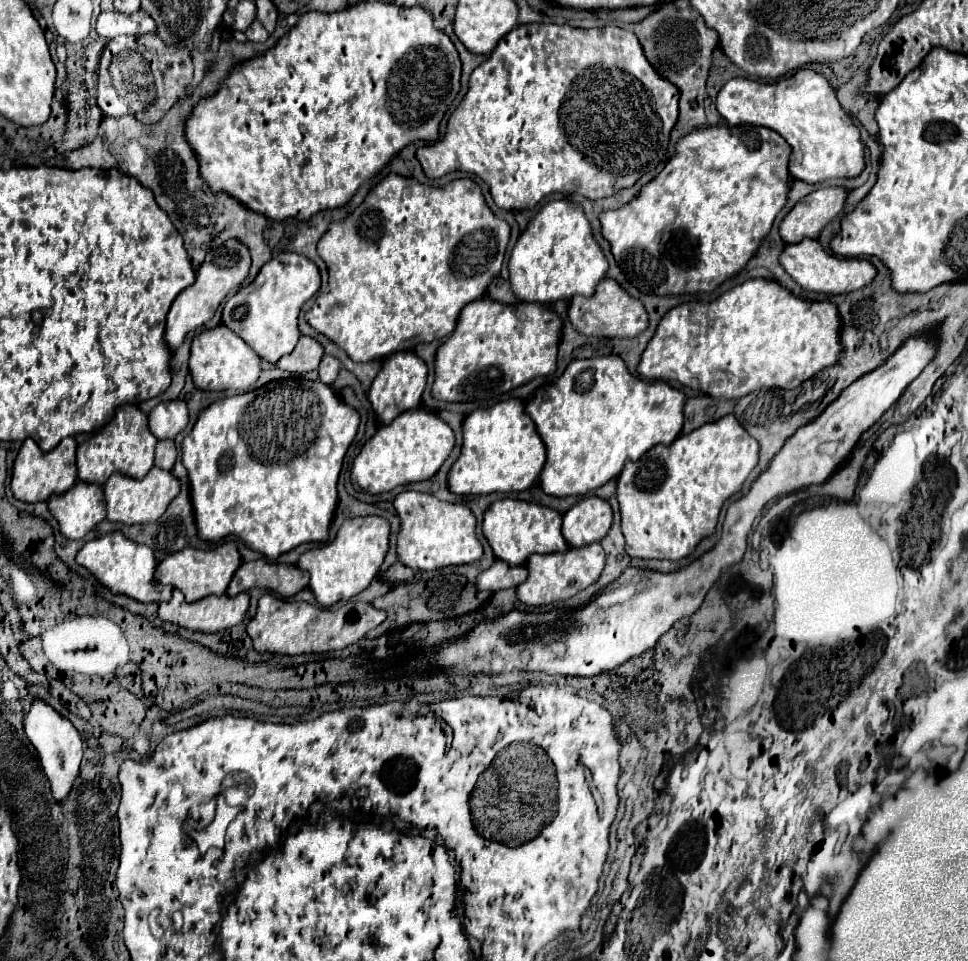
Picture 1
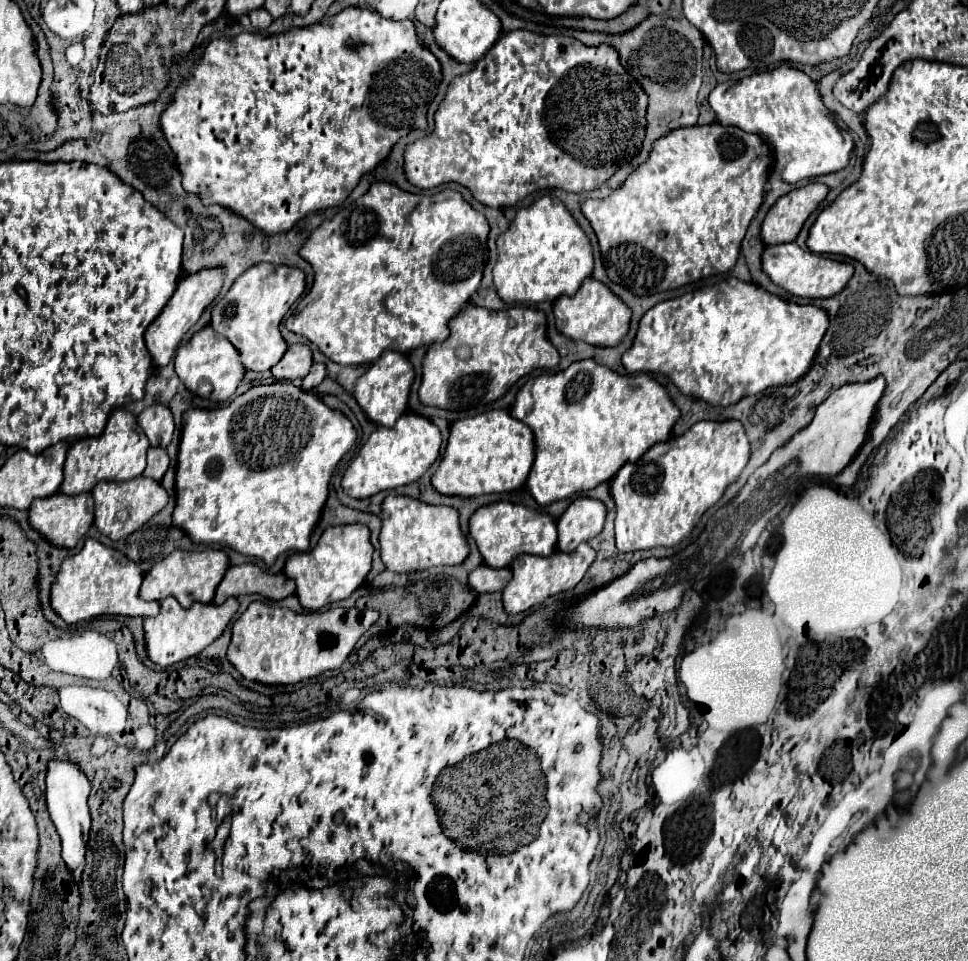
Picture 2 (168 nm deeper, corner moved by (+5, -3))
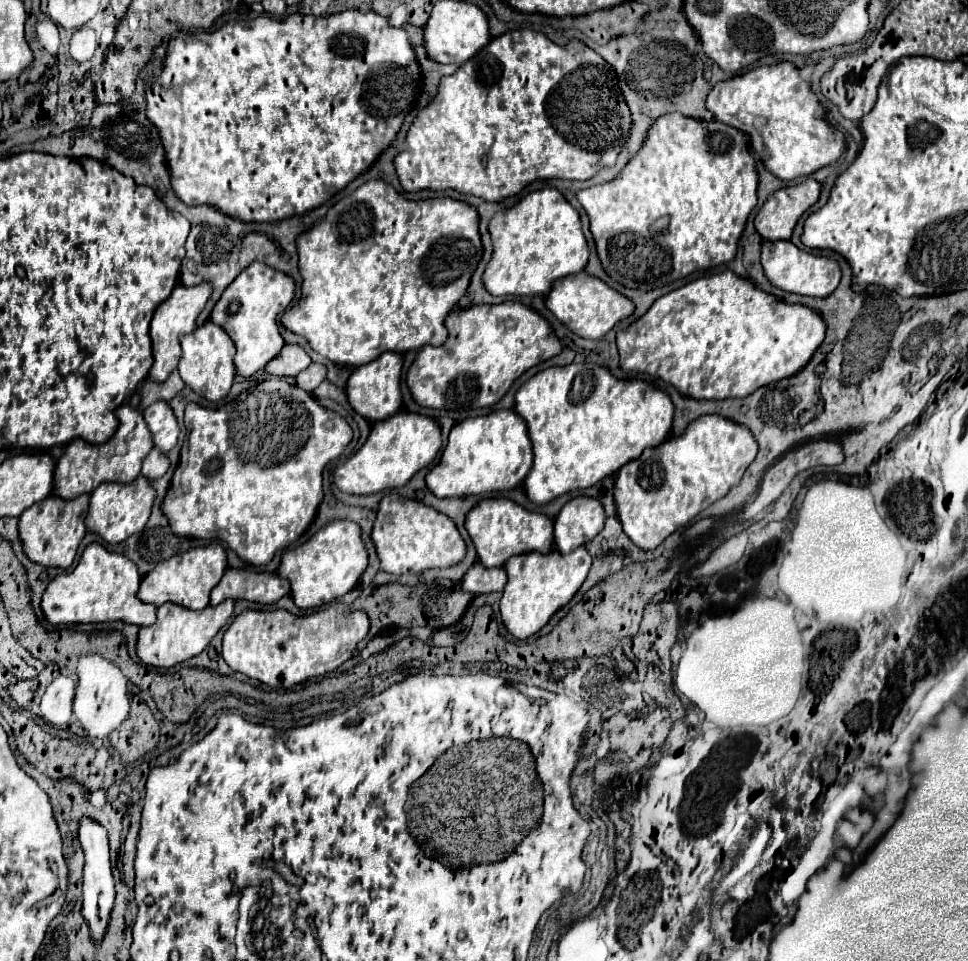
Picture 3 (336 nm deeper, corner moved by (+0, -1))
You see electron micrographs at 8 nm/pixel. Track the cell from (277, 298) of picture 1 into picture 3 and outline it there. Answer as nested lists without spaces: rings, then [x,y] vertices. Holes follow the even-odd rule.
[[[264,263],[248,265],[222,293],[220,301],[214,305],[210,319],[220,325],[236,343],[236,369],[240,375],[250,377],[256,371],[264,369],[284,347],[284,339],[278,331],[276,319],[286,311],[296,293],[296,281],[276,271]]]

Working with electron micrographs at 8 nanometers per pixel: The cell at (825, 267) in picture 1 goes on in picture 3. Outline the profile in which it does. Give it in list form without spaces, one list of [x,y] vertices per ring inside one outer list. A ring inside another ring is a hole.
[[[764,241],[762,243],[762,267],[768,281],[782,291],[810,295],[810,297],[828,297],[836,291],[842,279],[840,265],[830,257],[816,257],[798,249],[792,241]]]

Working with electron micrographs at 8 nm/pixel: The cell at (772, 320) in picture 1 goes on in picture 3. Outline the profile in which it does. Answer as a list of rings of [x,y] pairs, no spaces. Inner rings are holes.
[[[728,269],[716,275],[698,277],[656,299],[646,315],[618,333],[616,343],[620,367],[624,371],[656,375],[692,399],[728,399],[748,397],[768,383],[798,373],[822,343],[824,333],[826,323],[820,313],[806,305],[788,305]]]

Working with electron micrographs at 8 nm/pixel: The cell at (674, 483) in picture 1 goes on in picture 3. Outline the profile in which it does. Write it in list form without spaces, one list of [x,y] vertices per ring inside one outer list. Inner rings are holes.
[[[718,415],[698,417],[680,437],[646,449],[638,461],[630,461],[616,473],[614,499],[624,533],[640,549],[656,549],[668,535],[690,525],[698,513],[722,499],[756,453],[758,445],[748,427]]]

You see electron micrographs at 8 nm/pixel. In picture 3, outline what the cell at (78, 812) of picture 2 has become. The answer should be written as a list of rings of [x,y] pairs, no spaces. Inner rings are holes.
[[[82,817],[78,821],[78,835],[76,835],[82,853],[84,853],[84,873],[82,873],[82,893],[84,893],[84,907],[82,915],[90,925],[92,939],[98,943],[102,939],[102,933],[106,933],[106,919],[110,915],[110,909],[114,905],[114,881],[112,881],[112,871],[110,871],[110,855],[108,855],[108,835],[106,829],[90,819]]]

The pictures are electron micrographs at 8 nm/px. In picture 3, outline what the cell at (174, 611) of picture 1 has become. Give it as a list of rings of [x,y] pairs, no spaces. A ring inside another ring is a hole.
[[[226,599],[222,605],[208,605],[202,611],[192,611],[176,603],[164,603],[158,607],[158,619],[150,627],[142,627],[138,633],[138,647],[136,653],[146,665],[154,667],[174,667],[206,649],[212,637],[228,623],[234,611],[234,601]]]

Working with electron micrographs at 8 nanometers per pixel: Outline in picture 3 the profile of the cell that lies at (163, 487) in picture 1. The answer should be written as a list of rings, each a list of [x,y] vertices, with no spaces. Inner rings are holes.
[[[136,477],[130,483],[102,483],[90,495],[90,509],[86,515],[86,527],[98,533],[104,541],[116,545],[134,533],[140,533],[152,513],[156,491],[146,477]]]

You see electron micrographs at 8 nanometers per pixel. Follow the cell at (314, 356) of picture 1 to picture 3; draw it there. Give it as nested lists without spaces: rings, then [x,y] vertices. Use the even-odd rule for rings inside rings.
[[[284,345],[284,349],[266,365],[266,371],[276,377],[296,377],[310,363],[310,355],[300,345]]]

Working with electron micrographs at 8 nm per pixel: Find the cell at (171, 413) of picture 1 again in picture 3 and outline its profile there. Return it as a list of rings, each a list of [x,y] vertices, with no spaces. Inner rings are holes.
[[[156,401],[144,409],[144,419],[154,437],[154,445],[162,449],[162,453],[168,453],[176,445],[180,433],[172,407],[166,401]]]

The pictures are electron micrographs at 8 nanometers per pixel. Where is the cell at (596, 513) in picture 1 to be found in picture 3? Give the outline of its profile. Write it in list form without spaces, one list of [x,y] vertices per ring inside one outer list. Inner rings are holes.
[[[574,497],[554,521],[554,543],[560,553],[570,553],[604,529],[604,505],[594,497]]]

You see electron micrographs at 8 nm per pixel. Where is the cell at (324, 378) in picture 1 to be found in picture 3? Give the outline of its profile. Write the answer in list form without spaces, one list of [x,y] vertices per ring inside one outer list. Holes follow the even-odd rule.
[[[312,363],[308,369],[296,375],[296,383],[300,389],[312,393],[326,379],[326,367],[322,363]]]

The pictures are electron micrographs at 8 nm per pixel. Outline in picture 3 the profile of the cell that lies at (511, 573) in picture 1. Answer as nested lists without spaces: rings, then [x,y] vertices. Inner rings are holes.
[[[474,563],[462,579],[462,589],[474,595],[494,593],[494,591],[502,591],[506,581],[508,575],[504,569],[488,569],[482,563]]]

